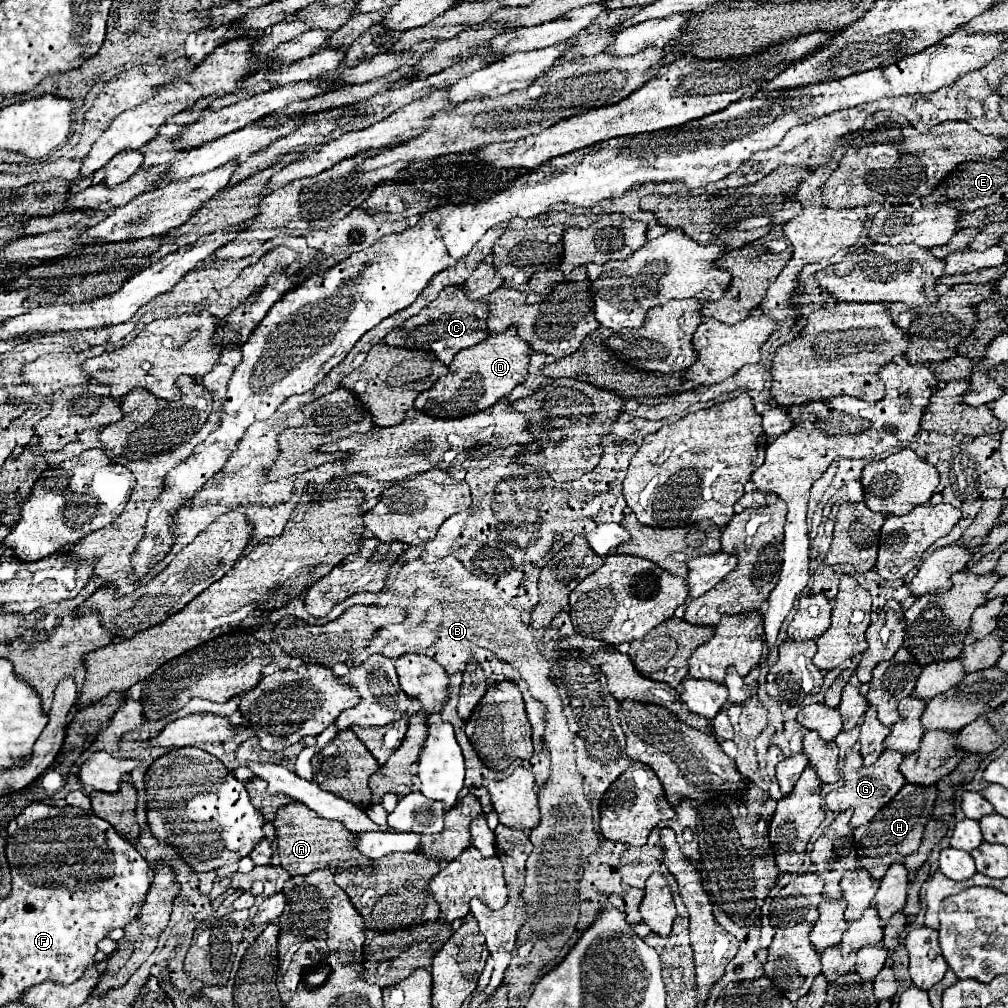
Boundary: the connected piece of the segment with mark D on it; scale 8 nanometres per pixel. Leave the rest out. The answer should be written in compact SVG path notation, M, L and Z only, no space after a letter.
M514 327L504 333L490 335L474 347L462 349L462 353L458 353L450 363L448 375L440 377L432 389L420 393L414 407L436 417L464 417L474 411L488 409L526 379L530 353L532 347L516 335Z

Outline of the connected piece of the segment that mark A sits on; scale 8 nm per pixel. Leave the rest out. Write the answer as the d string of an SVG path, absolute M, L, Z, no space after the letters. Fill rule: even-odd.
M294 801L282 809L278 809L276 819L272 821L278 833L278 853L280 853L280 863L290 875L308 875L314 869L326 869L326 867L360 867L364 873L372 873L372 861L358 853L354 849L354 835L342 827L338 821L326 821L318 817L312 809L306 805ZM342 863L342 865L336 865Z

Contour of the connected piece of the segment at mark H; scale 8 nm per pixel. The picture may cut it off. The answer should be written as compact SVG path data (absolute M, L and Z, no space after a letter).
M906 783L900 789L900 793L882 809L878 819L874 819L868 825L862 825L854 831L854 841L856 841L858 855L860 855L858 861L864 869L868 869L872 873L874 879L880 881L892 863L906 859L908 855L912 855L918 849L924 827L926 827L928 819L932 817L936 795L938 795L938 791L934 785L924 787L924 785Z

